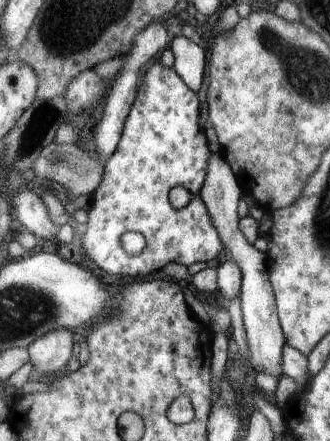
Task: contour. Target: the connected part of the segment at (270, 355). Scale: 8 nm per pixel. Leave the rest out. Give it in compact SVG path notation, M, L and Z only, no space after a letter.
M211 153L206 164L206 175L203 179L199 196L202 198L210 219L221 238L225 253L239 269L241 280L239 285L239 308L243 319L248 361L251 373L262 372L279 378L280 356L285 339L279 324L273 291L269 282L266 251L261 252L240 233L237 226L236 204L241 188L227 161L219 153Z

